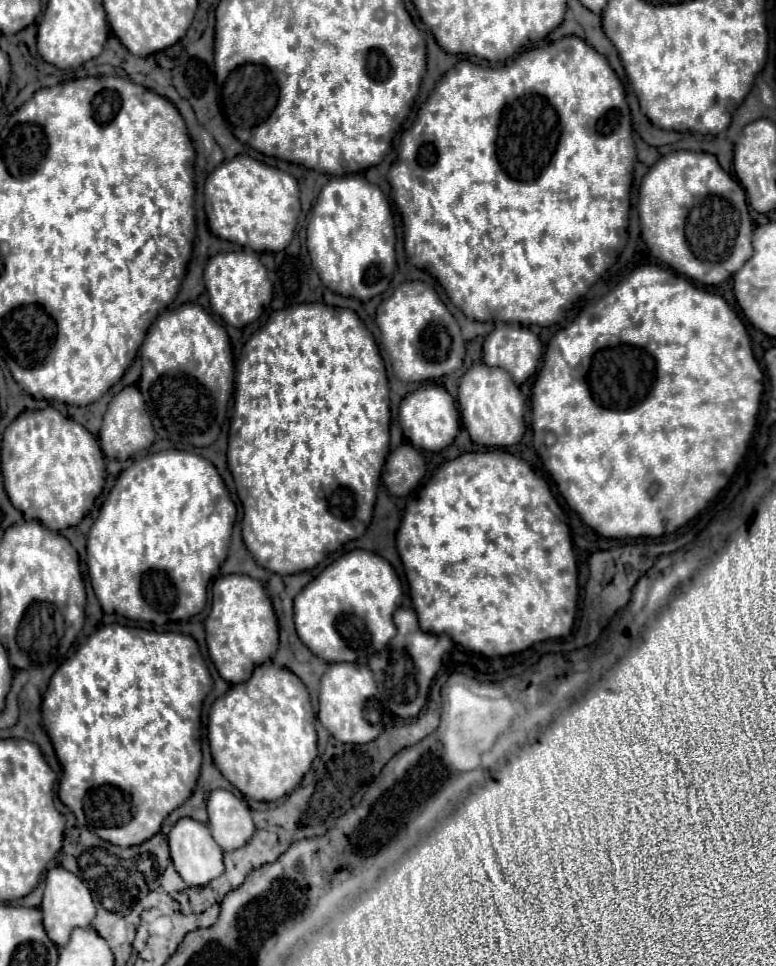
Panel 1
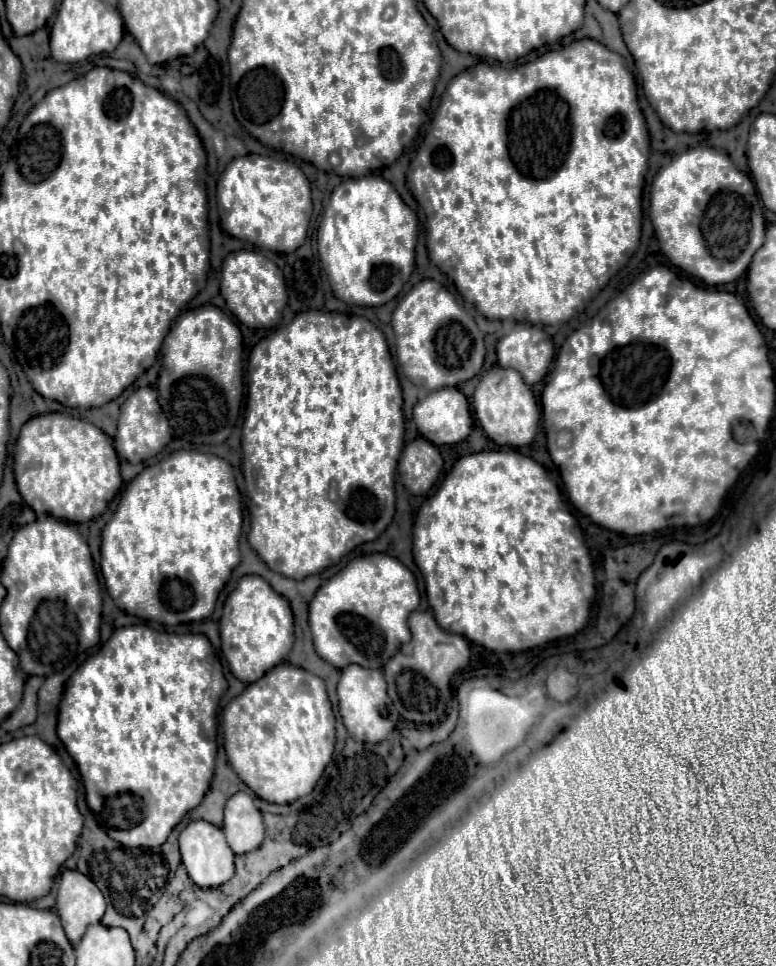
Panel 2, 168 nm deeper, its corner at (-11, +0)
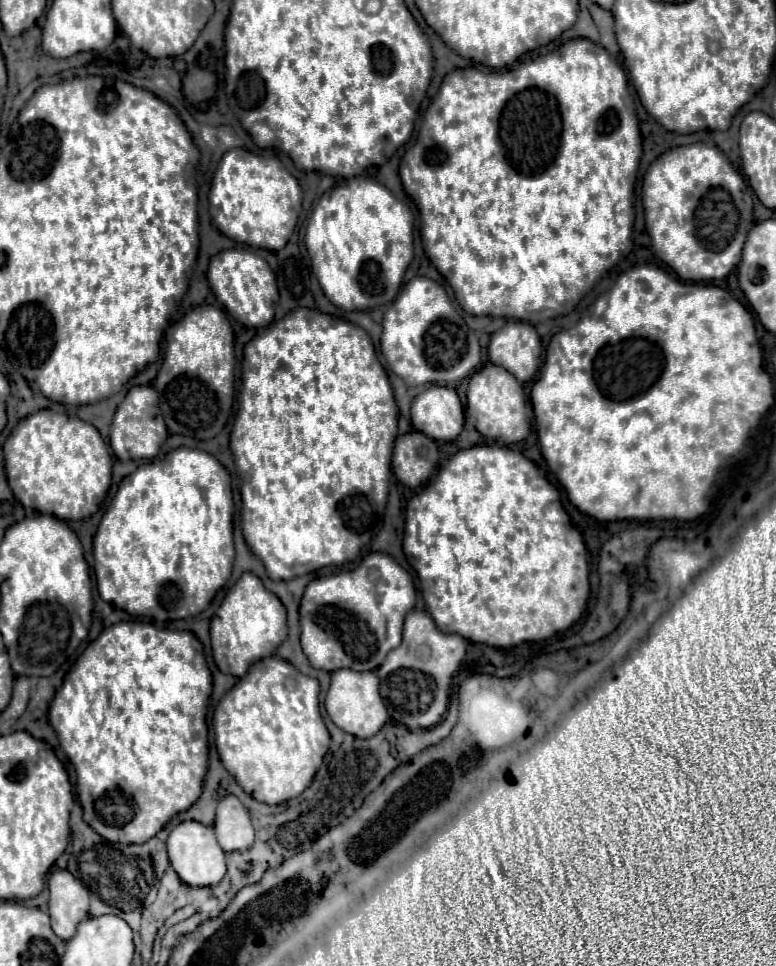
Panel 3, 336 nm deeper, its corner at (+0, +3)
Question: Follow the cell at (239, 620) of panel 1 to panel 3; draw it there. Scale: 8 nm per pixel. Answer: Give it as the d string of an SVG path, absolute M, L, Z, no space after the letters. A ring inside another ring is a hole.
M244 572L240 580L228 590L222 600L218 612L212 616L210 638L212 638L212 654L218 668L224 674L244 676L250 664L268 658L276 652L276 648L286 640L286 608L280 598L264 588L260 578L252 572Z

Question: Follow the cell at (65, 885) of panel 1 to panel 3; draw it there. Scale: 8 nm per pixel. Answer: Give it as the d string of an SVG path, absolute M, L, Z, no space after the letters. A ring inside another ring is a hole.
M54 870L48 878L48 890L52 930L54 934L58 934L58 938L68 940L74 936L76 926L88 918L90 894L86 886L68 870Z

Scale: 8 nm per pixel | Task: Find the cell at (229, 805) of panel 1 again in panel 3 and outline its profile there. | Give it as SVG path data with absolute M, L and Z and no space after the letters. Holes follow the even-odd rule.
M224 796L216 808L214 832L224 852L246 850L254 842L254 828L248 810L236 796Z

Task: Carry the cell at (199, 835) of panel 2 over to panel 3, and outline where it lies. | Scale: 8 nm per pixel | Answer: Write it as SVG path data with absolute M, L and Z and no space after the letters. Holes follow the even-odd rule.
M194 820L180 822L170 832L168 858L170 858L170 866L176 870L180 880L186 882L188 886L216 886L226 874L224 850L218 846L218 842L214 838L214 828L194 822Z

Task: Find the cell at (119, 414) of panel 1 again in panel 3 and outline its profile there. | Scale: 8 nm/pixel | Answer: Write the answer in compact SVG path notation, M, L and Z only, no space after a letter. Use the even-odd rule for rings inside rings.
M134 386L128 390L126 398L118 404L114 412L114 420L110 426L110 446L112 452L120 460L140 460L140 458L154 458L166 440L168 430L162 418L162 412L158 410L158 394L156 390L148 386Z

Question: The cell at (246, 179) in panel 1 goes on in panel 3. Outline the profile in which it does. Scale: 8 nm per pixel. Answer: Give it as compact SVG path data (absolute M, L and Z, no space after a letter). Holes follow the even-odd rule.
M244 148L226 152L214 172L208 192L210 216L214 226L228 238L266 250L282 250L296 228L302 210L302 192L298 180L278 158L250 154Z

